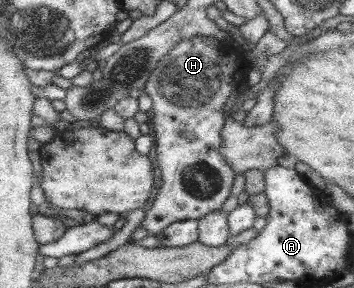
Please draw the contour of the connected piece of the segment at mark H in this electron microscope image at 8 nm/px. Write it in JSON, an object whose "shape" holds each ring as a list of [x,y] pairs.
{"shape":[[[214,35],[195,36],[174,45],[156,65],[143,89],[153,102],[149,120],[154,124],[153,143],[156,147],[158,169],[163,180],[156,194],[156,200],[140,224],[140,230],[144,230],[148,235],[155,236],[175,221],[198,221],[200,217],[221,209],[224,201],[231,195],[235,174],[220,153],[221,133],[226,123],[226,110],[233,98],[244,89],[244,81],[252,71],[252,64],[245,58],[246,51],[234,53],[236,45],[226,47],[219,43],[218,46],[208,46],[208,38],[214,39]]]}

